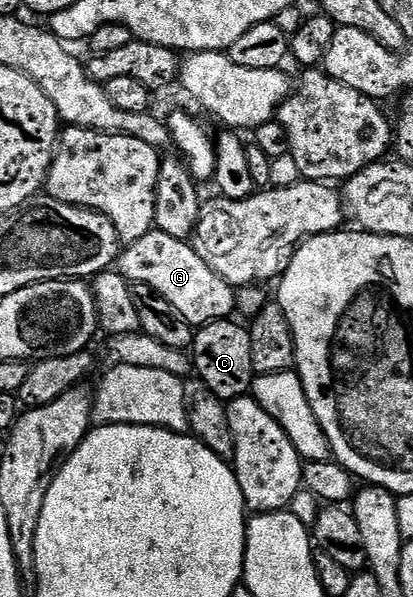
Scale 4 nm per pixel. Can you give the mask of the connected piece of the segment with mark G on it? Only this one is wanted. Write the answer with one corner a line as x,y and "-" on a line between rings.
151,230
140,238
140,242
125,245
116,261
116,268
131,285
151,288
192,325
229,320
235,315
236,289
224,282
224,278
220,278
220,274
216,274
200,254
196,254
193,243
172,238
172,234

